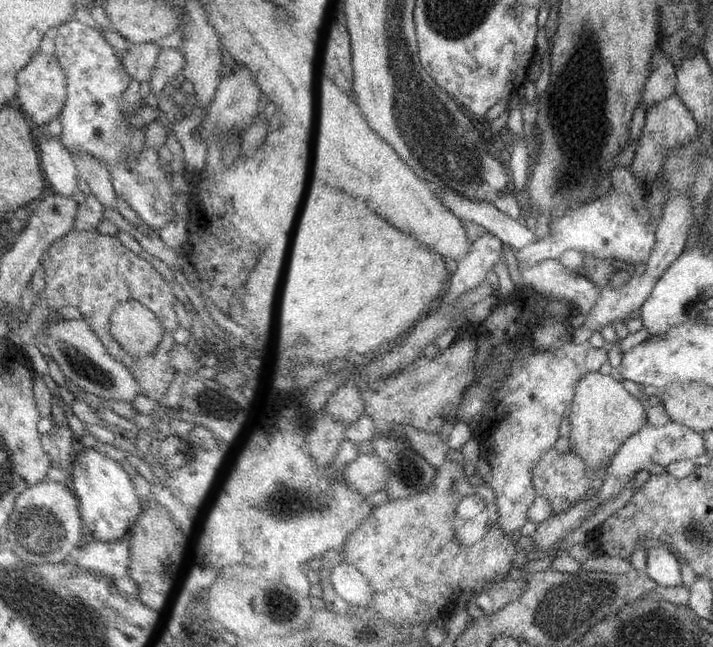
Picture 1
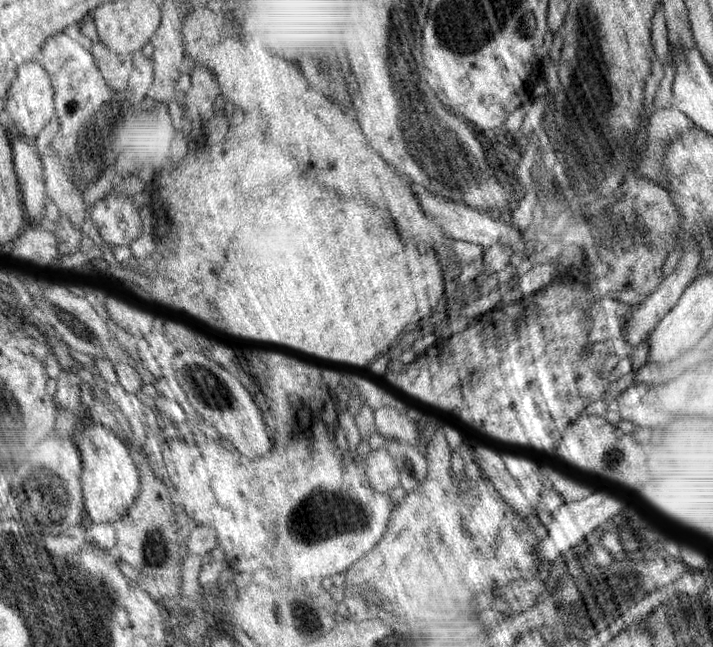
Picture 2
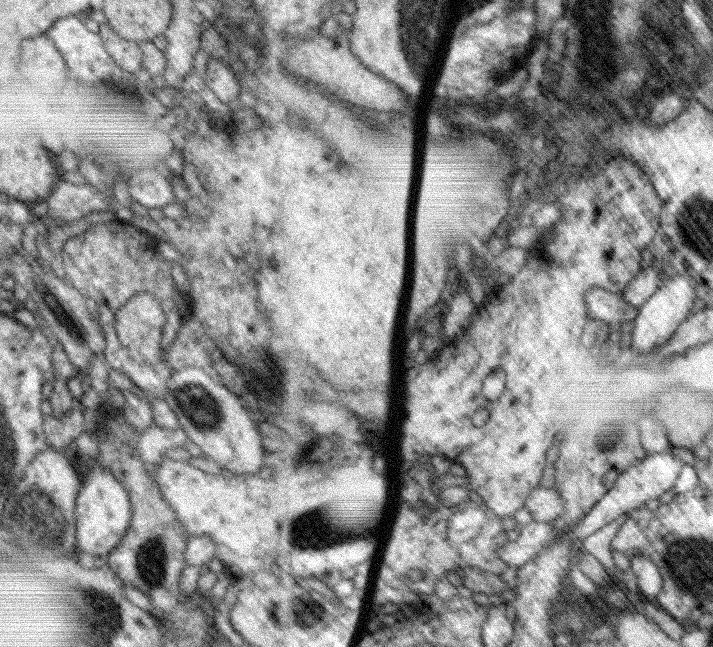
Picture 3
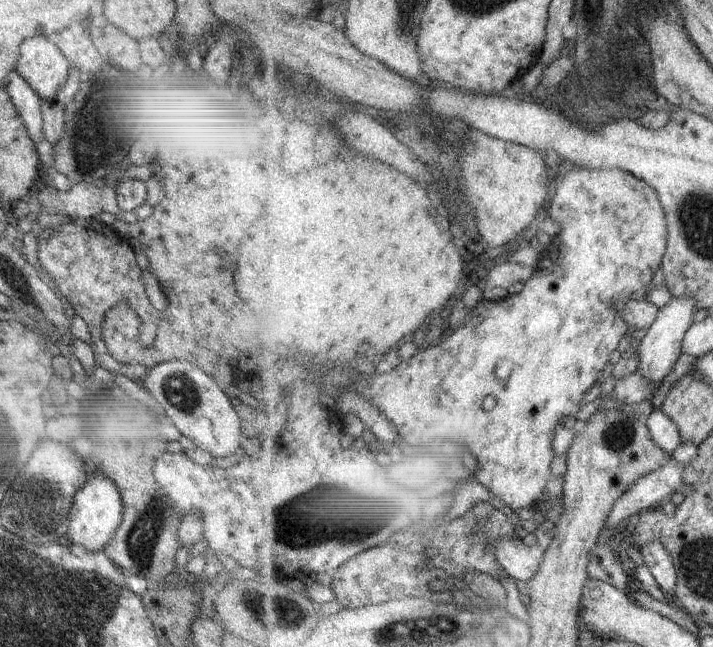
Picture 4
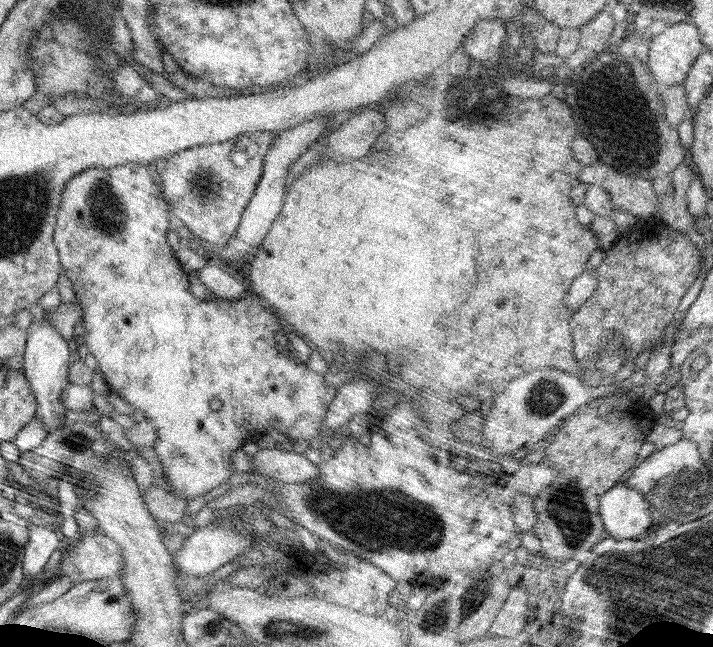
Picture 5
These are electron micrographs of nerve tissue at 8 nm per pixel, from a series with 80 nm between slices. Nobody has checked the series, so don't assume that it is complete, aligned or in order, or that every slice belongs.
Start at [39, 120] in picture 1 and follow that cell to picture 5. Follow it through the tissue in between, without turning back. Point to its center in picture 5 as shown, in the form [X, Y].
[672, 57]

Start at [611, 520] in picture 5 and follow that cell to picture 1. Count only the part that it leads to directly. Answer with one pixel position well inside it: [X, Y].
[106, 505]

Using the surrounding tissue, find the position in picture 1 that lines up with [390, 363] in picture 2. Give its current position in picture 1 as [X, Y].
[414, 342]

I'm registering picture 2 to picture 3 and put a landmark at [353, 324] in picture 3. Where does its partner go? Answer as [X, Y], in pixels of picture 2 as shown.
[305, 326]

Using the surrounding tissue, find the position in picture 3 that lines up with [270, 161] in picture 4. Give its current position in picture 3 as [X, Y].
[281, 163]

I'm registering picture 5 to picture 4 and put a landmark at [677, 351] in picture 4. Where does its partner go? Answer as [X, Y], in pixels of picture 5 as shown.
[27, 353]

